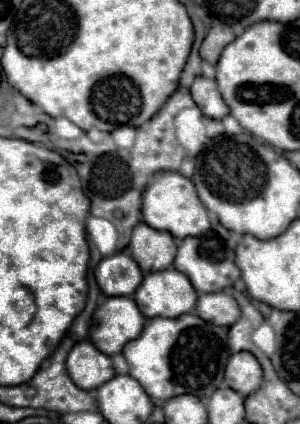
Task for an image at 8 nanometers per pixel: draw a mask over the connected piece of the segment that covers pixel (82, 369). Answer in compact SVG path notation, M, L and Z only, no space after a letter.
M79 342L67 356L67 372L71 380L83 388L93 390L115 376L111 358L99 352L91 342Z

